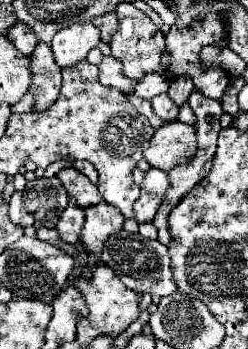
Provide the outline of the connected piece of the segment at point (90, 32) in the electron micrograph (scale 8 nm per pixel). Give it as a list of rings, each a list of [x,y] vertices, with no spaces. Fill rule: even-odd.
[[[90,21],[70,25],[58,31],[52,39],[52,53],[58,67],[70,67],[78,61],[86,59],[88,51],[98,47],[100,43],[100,29],[94,27]]]

